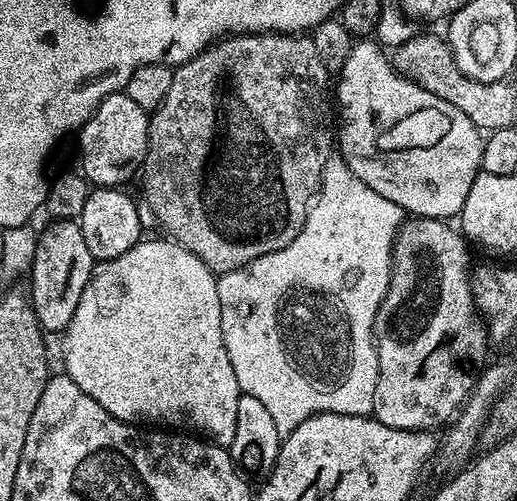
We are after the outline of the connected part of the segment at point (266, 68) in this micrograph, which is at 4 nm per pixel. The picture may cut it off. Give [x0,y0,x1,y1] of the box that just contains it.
[141,32,333,274]

